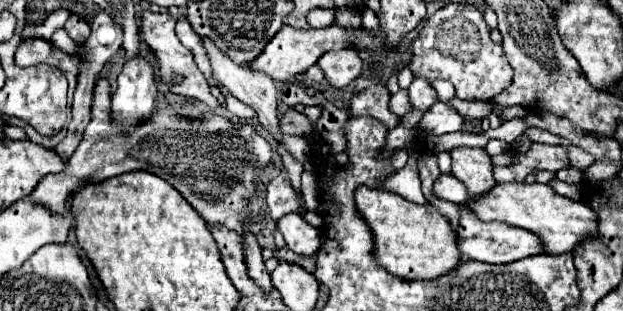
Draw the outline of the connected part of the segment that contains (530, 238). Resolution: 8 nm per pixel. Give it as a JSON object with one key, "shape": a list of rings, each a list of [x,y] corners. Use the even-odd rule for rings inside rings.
{"shape":[[[459,205],[459,215],[461,215],[461,223],[457,229],[457,245],[459,245],[459,253],[465,259],[473,259],[473,261],[483,261],[483,263],[511,263],[529,255],[537,255],[543,253],[543,245],[539,241],[539,237],[535,237],[533,233],[507,225],[507,223],[499,223],[499,221],[481,221],[473,209],[469,205]]]}

